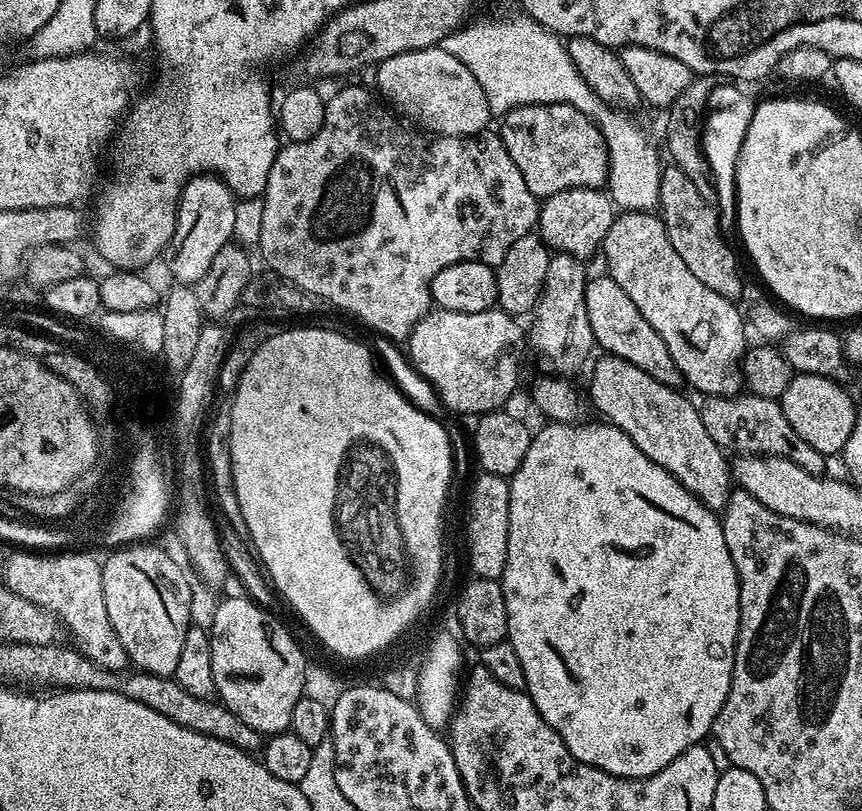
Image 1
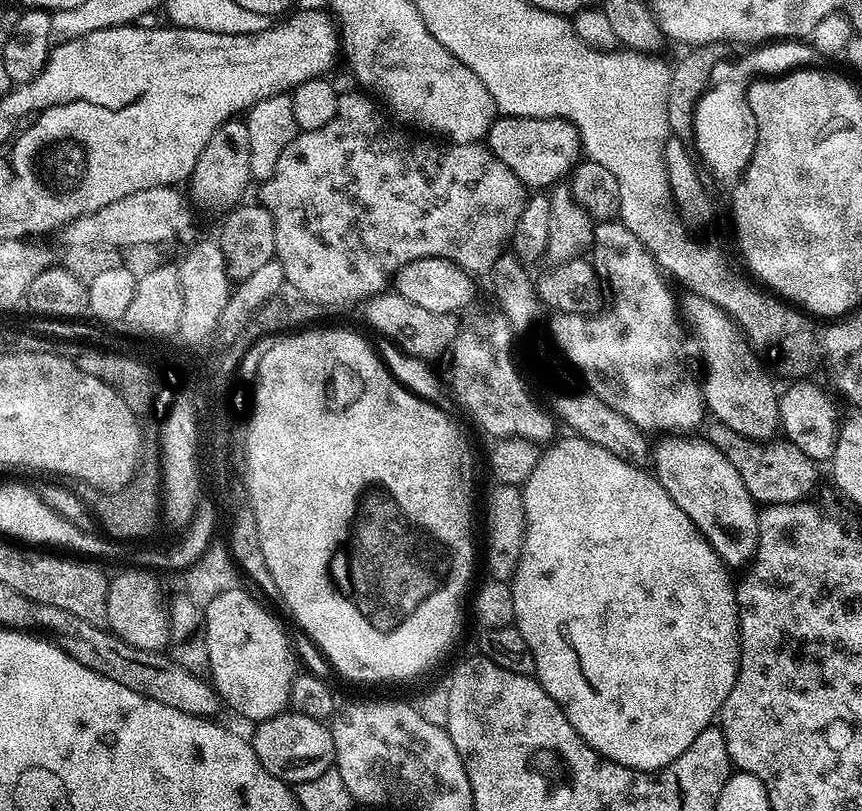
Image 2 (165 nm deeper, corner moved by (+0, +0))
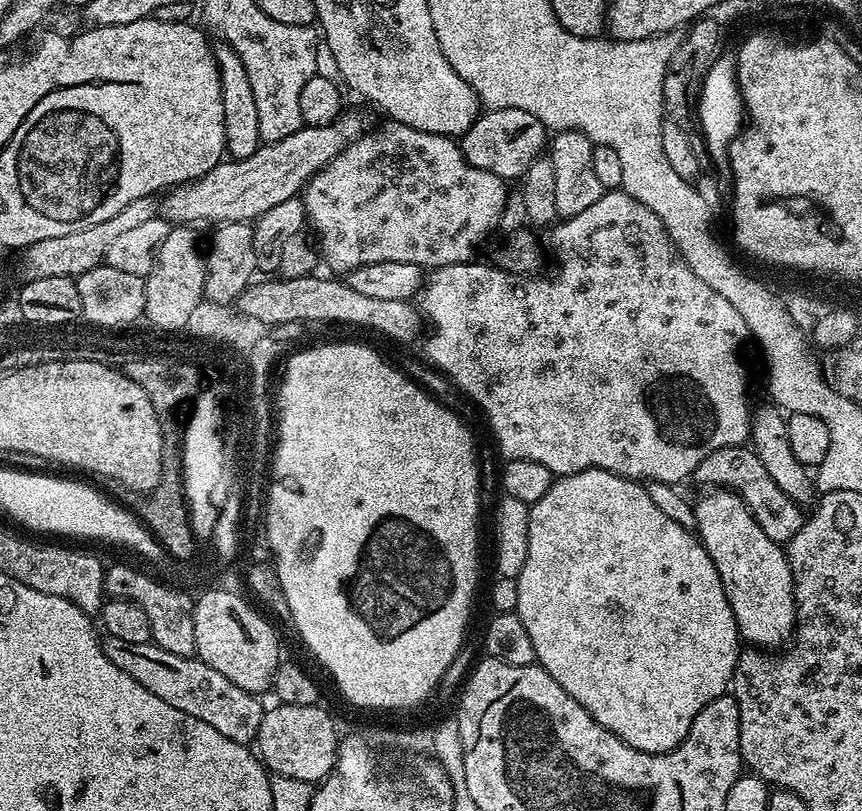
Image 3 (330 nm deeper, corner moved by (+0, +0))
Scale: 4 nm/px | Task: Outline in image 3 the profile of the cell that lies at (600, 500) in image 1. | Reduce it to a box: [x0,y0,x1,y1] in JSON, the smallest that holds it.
[515,468,742,752]

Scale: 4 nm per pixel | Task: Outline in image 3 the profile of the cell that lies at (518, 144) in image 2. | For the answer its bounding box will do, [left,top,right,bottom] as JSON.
[458,108,546,182]

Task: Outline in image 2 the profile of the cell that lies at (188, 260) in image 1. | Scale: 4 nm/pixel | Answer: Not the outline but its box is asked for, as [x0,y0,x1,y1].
[190,118,251,214]

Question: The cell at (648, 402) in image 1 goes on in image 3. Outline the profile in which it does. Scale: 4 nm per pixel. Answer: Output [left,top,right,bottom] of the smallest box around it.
[695,490,796,650]

